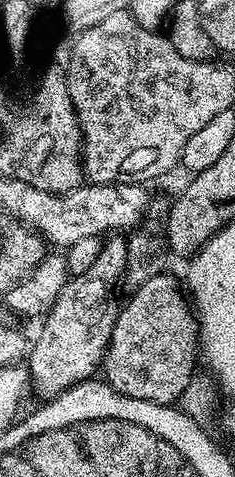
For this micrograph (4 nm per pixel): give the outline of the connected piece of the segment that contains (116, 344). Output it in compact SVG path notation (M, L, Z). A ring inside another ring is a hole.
M163 272L152 278L141 288L133 291L128 296L129 300L123 301L122 307L117 311L116 321L114 322L114 330L112 331L112 337L108 343L108 349L104 351L104 362L102 365L103 379L108 383L115 392L122 394L123 396L129 396L130 398L138 398L139 400L145 400L146 402L154 402L155 404L171 404L175 405L177 401L183 397L185 389L193 381L192 376L192 355L197 355L198 352L198 321L193 305L190 303L189 297L186 295L185 289L175 280L174 277L168 276L169 273Z

